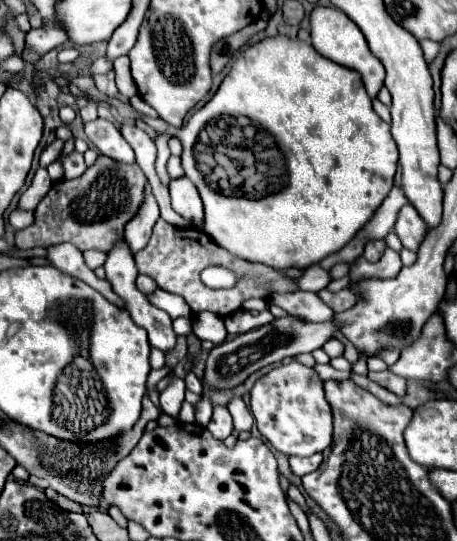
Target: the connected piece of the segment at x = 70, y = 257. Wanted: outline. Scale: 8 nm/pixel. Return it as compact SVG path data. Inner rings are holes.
M60 243L60 245L52 245L46 249L46 259L58 267L60 271L72 275L72 277L80 277L84 283L88 283L92 289L96 289L98 293L102 293L110 303L118 305L118 307L124 307L124 301L120 301L120 297L112 291L112 285L106 281L106 279L98 279L94 275L92 269L86 267L84 259L82 259L82 253L72 247L72 243Z

